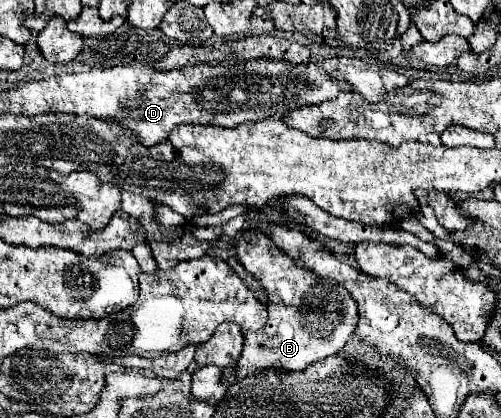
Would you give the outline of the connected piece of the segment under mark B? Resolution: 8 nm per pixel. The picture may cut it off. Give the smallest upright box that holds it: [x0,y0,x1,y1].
[221,231,357,385]

